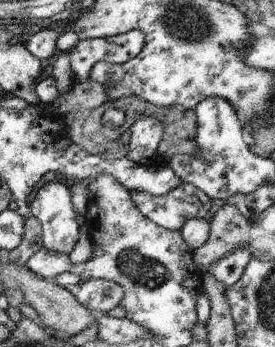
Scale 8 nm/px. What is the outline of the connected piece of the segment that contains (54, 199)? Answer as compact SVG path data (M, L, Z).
M45 183L43 187L39 187L35 191L35 197L31 203L27 203L31 217L35 217L41 223L43 229L43 249L53 251L55 255L67 255L71 253L73 245L77 243L79 237L79 221L77 221L77 213L73 207L73 193L65 183Z

